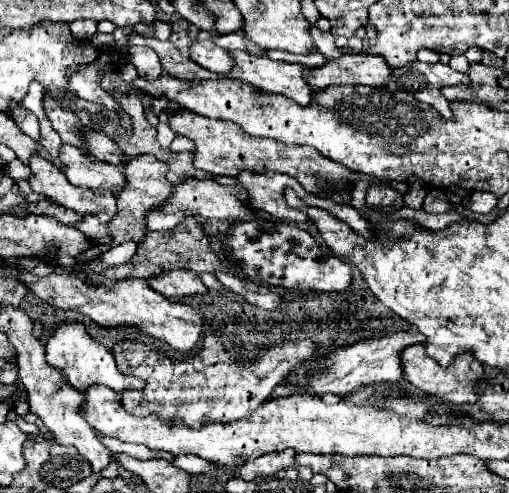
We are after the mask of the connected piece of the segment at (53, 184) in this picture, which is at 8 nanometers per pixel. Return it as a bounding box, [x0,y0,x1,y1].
[27,155,117,225]

